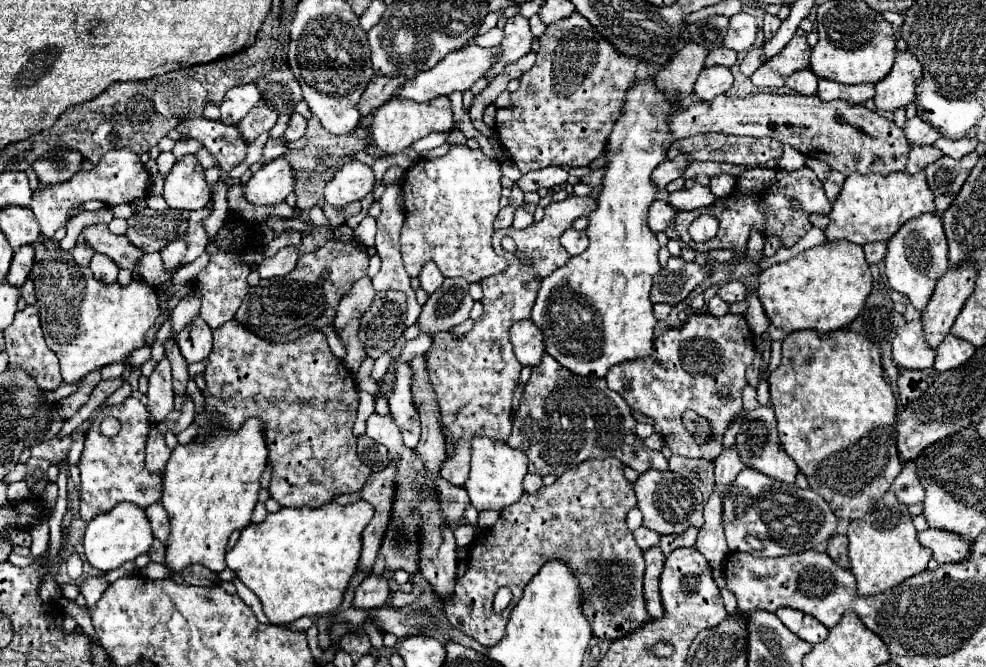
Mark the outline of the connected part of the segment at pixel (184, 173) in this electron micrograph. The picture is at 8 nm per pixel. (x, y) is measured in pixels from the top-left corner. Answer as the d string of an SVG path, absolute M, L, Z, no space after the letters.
M186 154L174 164L164 184L164 200L174 210L200 210L208 204L210 188L196 154Z

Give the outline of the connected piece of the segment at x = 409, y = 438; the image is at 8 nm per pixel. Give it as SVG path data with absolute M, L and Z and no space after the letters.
M398 362L396 386L388 398L388 406L390 406L390 416L392 416L394 424L402 432L404 444L410 448L416 448L416 444L420 440L420 416L412 401L410 388L412 376L414 376L412 366L408 366L408 363Z

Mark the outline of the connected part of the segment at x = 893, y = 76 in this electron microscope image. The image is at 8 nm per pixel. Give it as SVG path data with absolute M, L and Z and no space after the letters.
M898 52L892 72L876 84L876 108L880 110L896 110L914 100L916 84L920 82L922 66L920 62L908 52Z

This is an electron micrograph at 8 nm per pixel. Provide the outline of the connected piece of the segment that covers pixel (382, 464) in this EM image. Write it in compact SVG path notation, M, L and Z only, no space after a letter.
M360 436L358 438L358 456L360 460L364 460L366 466L370 466L374 472L384 470L388 466L388 456L386 456L386 448L382 444L376 444L372 438L368 436Z

